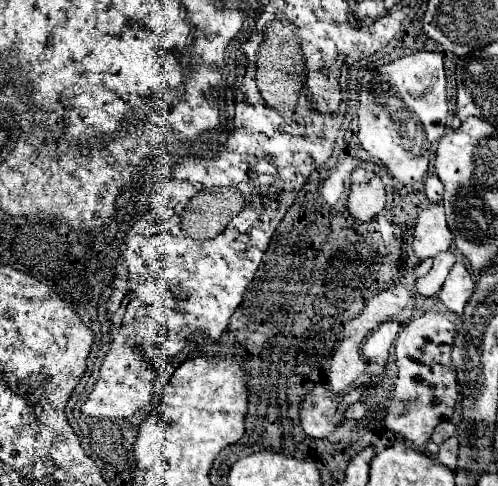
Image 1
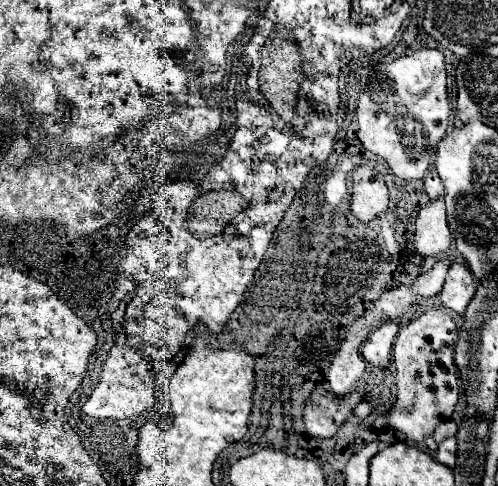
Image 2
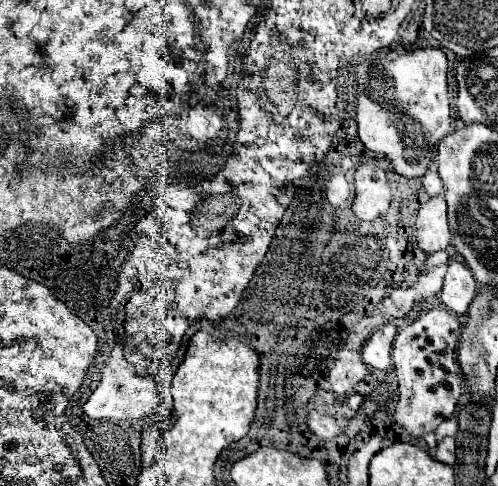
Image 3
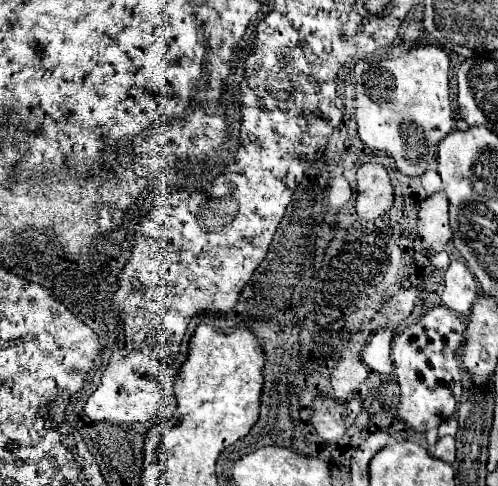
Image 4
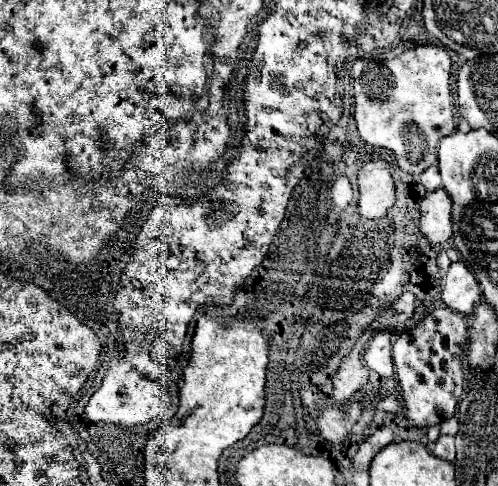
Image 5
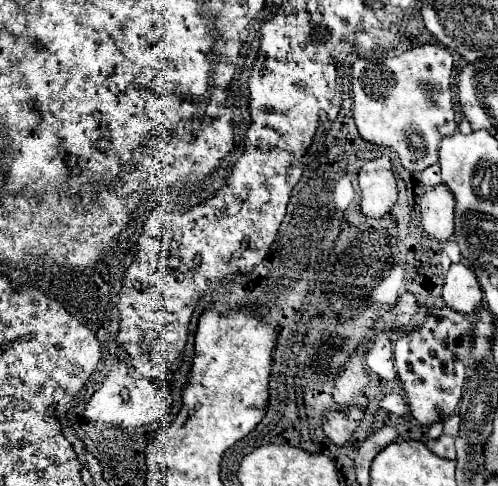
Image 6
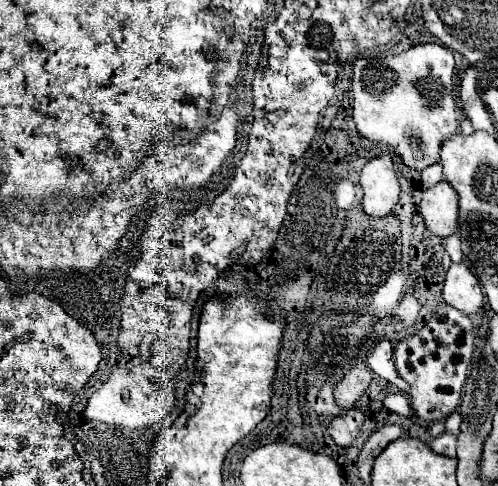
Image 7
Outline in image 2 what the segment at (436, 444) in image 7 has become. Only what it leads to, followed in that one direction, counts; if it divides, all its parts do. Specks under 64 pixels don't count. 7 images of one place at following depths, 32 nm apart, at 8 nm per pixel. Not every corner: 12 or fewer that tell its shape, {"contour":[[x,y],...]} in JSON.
{"contour":[[456,438],[438,446],[434,458],[448,468],[456,464]]}

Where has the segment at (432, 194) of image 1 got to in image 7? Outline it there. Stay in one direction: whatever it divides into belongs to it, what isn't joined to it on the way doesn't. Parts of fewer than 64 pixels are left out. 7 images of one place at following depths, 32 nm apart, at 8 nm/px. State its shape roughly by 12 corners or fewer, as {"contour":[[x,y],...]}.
{"contour":[[440,164],[422,170],[422,182],[434,186],[442,180]]}

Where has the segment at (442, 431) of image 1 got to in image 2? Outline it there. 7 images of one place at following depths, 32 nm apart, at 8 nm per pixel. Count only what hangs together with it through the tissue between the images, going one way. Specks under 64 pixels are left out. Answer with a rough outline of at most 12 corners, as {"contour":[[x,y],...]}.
{"contour":[[444,420],[434,430],[434,440],[442,440],[456,436],[456,422]]}

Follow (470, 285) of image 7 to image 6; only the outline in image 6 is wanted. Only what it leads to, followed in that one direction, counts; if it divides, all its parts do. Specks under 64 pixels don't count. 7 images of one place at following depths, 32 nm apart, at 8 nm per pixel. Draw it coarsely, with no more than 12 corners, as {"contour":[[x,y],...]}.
{"contour":[[452,264],[442,298],[456,312],[474,314],[482,290],[474,272]]}

